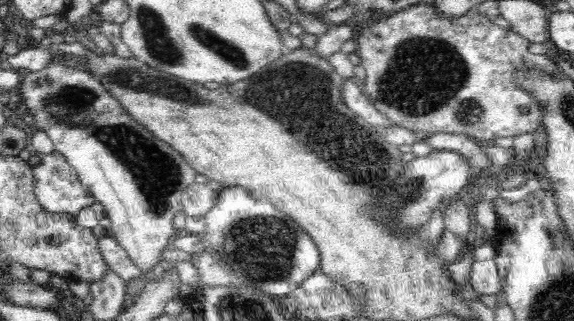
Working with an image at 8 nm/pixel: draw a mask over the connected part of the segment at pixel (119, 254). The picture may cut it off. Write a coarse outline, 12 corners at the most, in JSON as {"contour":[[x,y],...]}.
{"contour":[[111,234],[97,239],[112,272],[125,282],[139,271]]}

